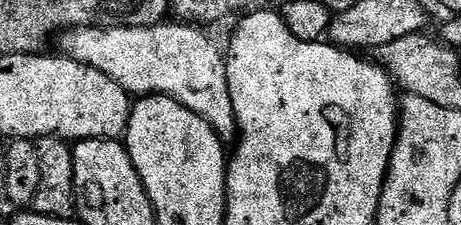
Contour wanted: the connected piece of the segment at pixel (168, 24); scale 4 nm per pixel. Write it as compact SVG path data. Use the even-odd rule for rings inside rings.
M165 21L156 27L74 27L71 31L63 32L62 38L59 40L59 50L65 56L79 63L90 65L94 69L98 69L102 73L106 73L106 77L110 77L110 81L117 83L121 89L127 91L129 96L143 97L145 95L165 95L174 101L178 101L182 105L186 105L194 113L198 113L198 117L202 117L206 122L216 130L216 136L221 141L235 140L238 135L238 128L236 125L236 114L234 113L234 101L230 101L230 85L228 84L228 65L226 62L226 55L223 50L219 51L206 36L203 35L201 28L196 25L189 25L179 21Z

